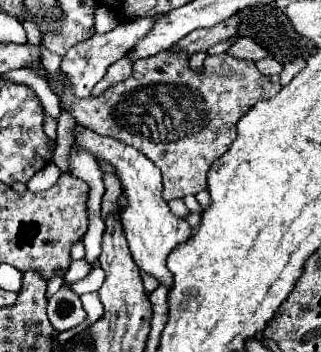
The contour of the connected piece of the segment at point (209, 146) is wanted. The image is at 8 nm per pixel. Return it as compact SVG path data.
M182 52L176 54L156 54L154 58L142 58L134 62L134 72L128 80L118 82L108 88L108 100L104 94L100 96L88 96L78 98L70 90L70 82L66 80L66 74L62 70L56 76L50 76L50 72L38 64L38 70L34 70L38 76L42 76L48 84L58 82L58 98L62 112L70 112L76 118L76 124L86 126L94 130L96 134L116 138L120 142L128 142L130 146L144 152L160 170L164 178L164 192L162 196L166 200L172 198L184 198L188 194L198 194L206 188L206 170L210 170L210 164L214 164L214 158L220 158L230 142L236 138L236 124L246 114L248 108L252 108L258 100L272 98L280 92L280 84L272 82L268 76L264 76L252 60L238 60L228 54L216 54L206 56L204 60L204 72L194 74L188 68L188 58Z

